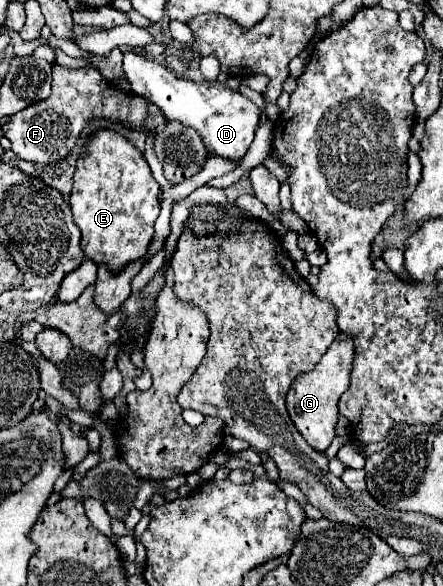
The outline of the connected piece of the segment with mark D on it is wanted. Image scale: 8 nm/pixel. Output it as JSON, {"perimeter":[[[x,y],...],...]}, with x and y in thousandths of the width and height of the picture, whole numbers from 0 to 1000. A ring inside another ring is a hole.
{"perimeter":[[[282,90],[278,121],[282,135],[291,138],[291,152],[354,179],[372,206],[404,206],[413,217],[440,220],[472,268],[490,265],[526,275],[530,282],[549,271],[585,213],[585,186],[540,155],[521,155],[512,145],[440,142],[413,131],[395,131],[395,125],[377,114],[305,90]]]}

